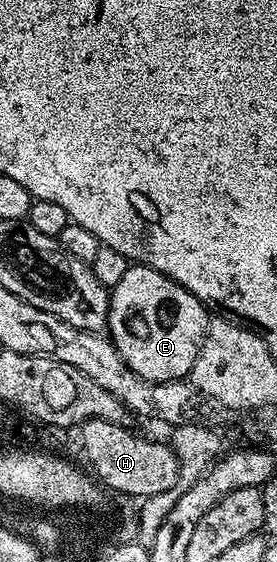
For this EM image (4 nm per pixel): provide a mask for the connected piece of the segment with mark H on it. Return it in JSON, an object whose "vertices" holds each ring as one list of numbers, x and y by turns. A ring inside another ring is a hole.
{"vertices":[[89,418,77,429,84,444,82,458,91,466,86,465,93,477,107,491,115,490,118,494,131,494,137,500,145,500,179,485,178,457,167,443,165,446,162,442,149,442,133,434,126,426,117,426,99,418]]}

